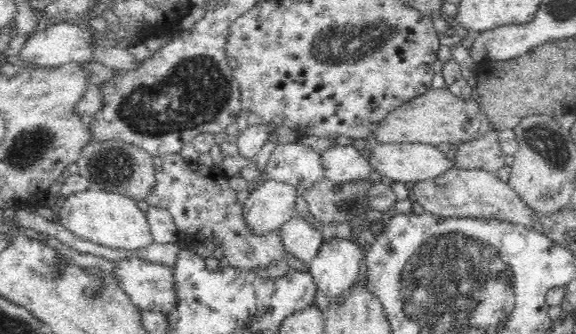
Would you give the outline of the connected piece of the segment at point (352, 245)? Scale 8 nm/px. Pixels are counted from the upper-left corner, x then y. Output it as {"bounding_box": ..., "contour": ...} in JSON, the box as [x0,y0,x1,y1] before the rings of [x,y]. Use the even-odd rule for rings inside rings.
{"bounding_box":[308,238,364,299],"contour":[[[356,238],[325,240],[318,255],[308,263],[317,289],[328,299],[347,294],[360,274],[364,254]]]}

